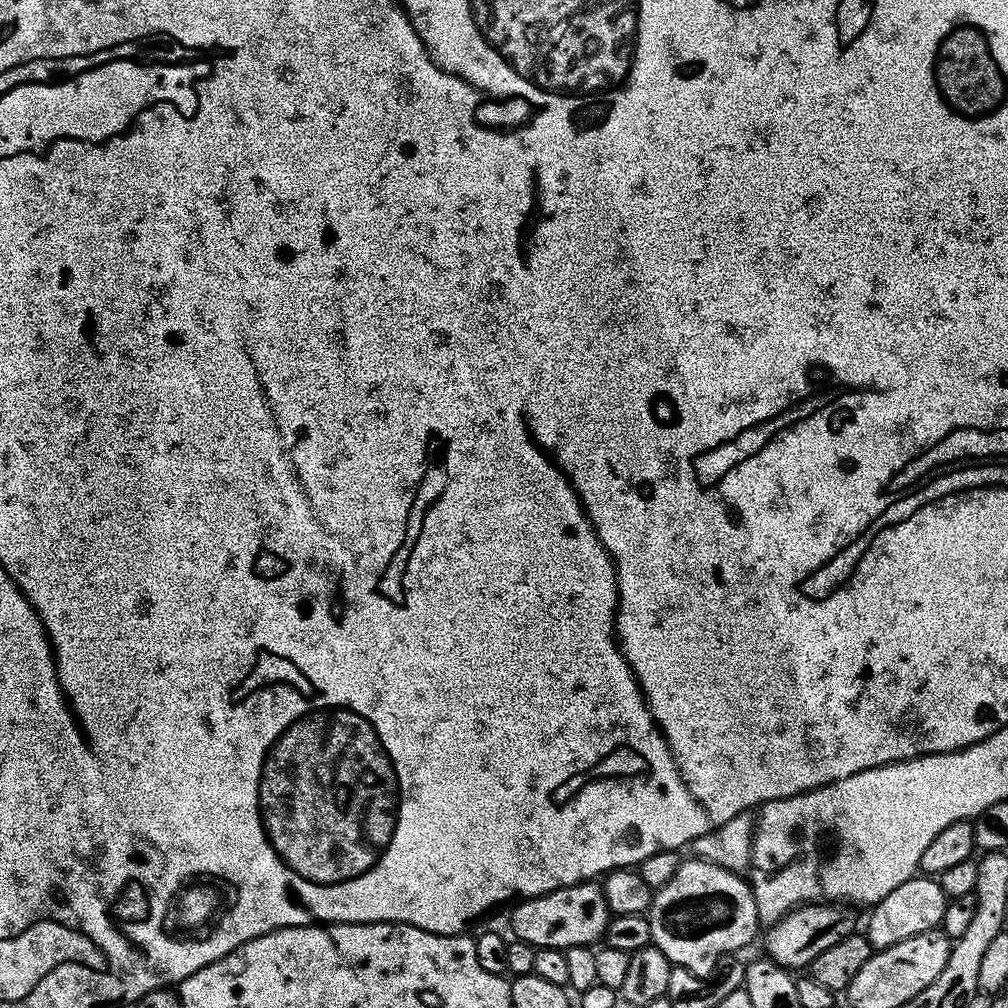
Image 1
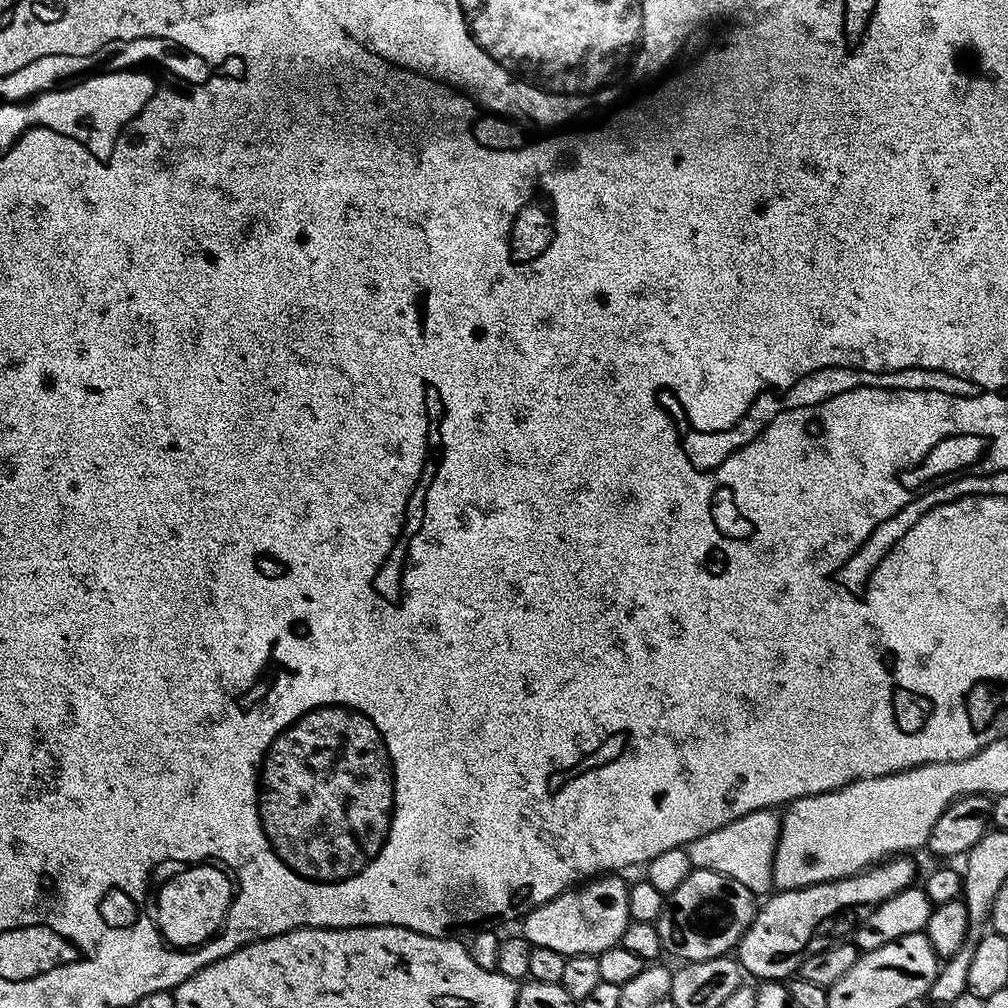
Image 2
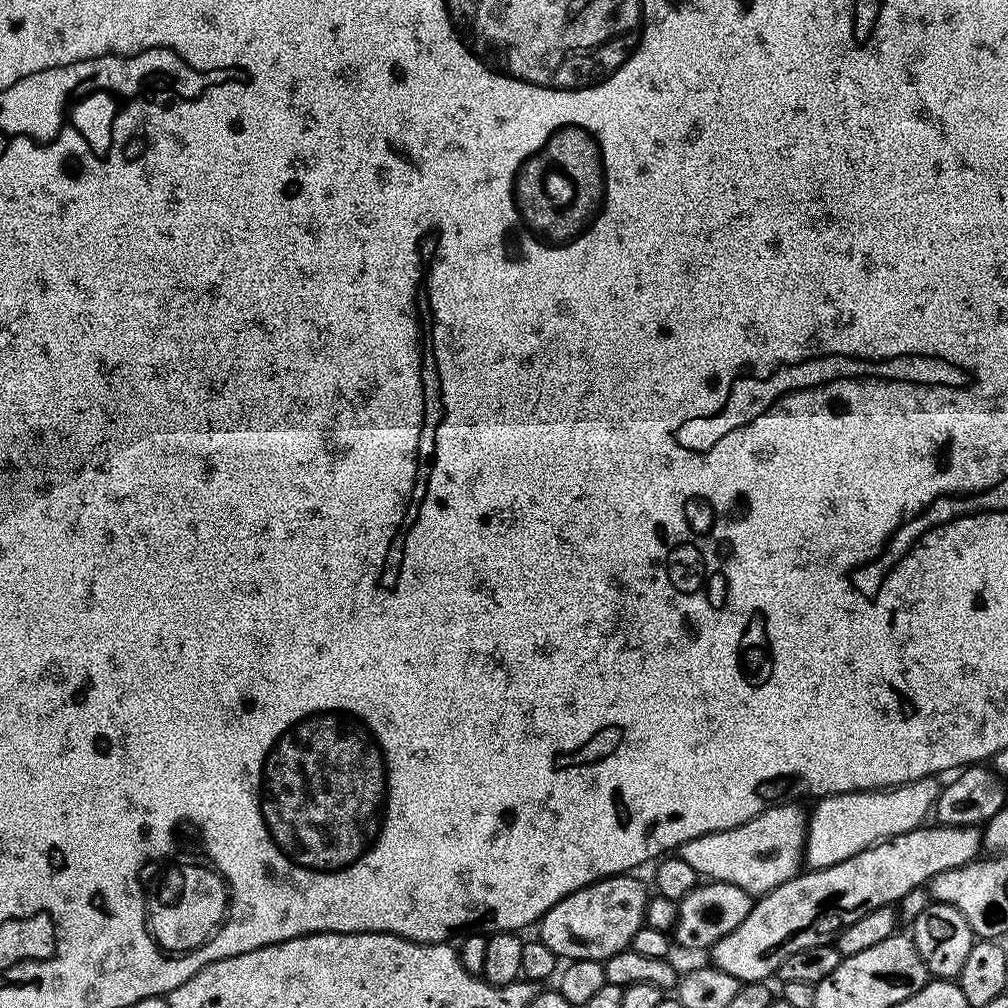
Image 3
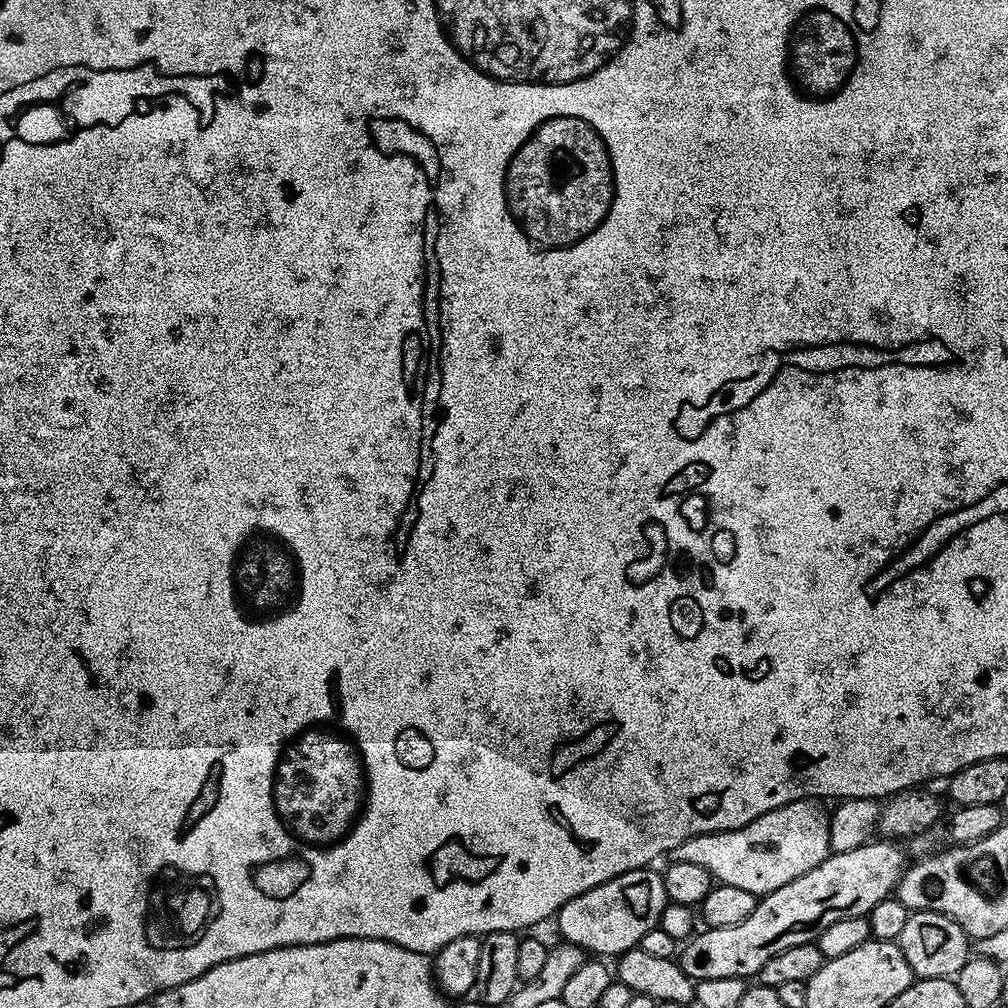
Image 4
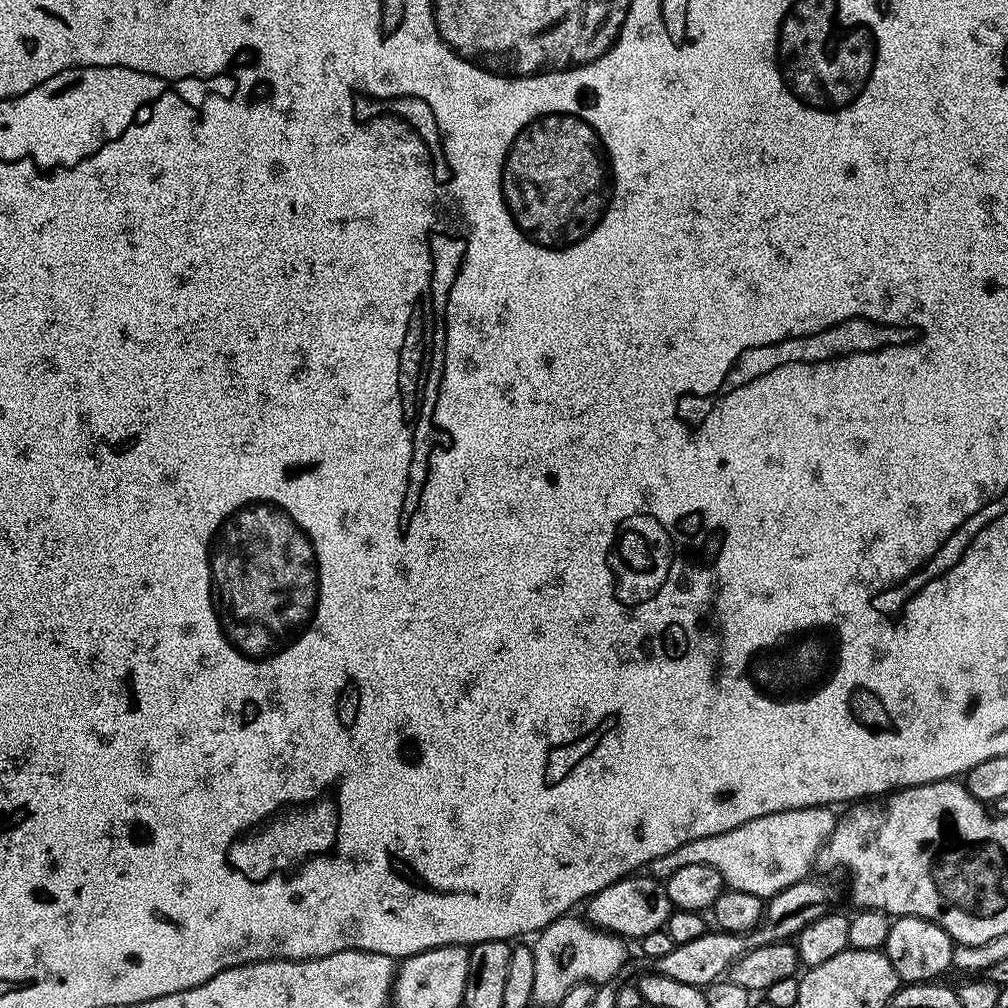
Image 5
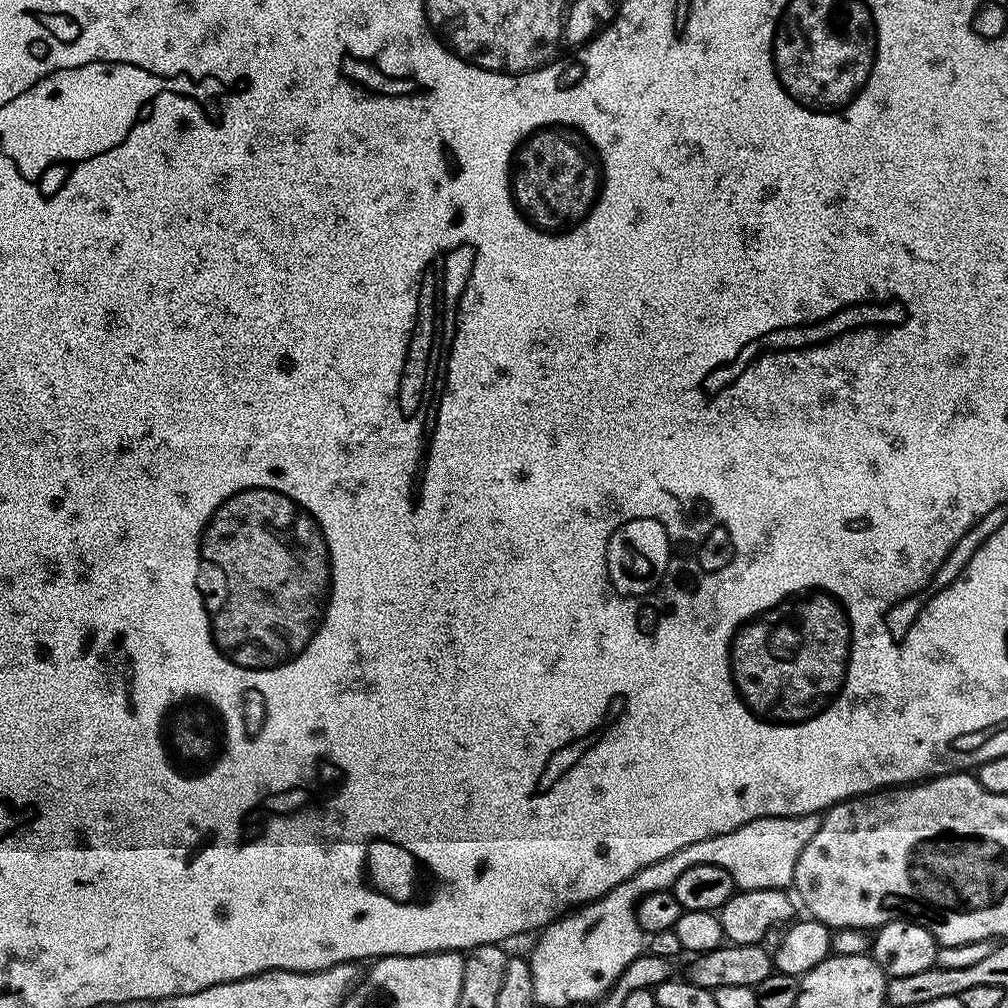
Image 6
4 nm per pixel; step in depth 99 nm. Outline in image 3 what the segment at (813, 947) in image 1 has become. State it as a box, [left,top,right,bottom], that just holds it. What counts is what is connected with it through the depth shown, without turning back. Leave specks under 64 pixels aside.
[711,824,981,984]

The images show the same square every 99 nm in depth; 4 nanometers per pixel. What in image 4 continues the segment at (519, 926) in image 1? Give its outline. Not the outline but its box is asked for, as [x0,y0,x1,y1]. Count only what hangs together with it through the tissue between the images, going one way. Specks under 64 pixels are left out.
[554,866,670,958]

